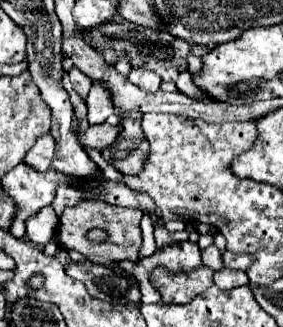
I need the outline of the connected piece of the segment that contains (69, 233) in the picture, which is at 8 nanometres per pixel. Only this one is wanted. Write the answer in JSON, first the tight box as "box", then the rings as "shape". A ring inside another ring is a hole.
{"box":[57,200,143,264],"shape":[[[83,200],[73,208],[65,208],[59,226],[57,226],[57,244],[65,250],[77,250],[85,254],[93,264],[115,264],[121,260],[139,260],[139,248],[141,248],[141,222],[143,212],[137,208],[121,208],[107,204],[103,200]],[[91,226],[99,226],[109,232],[107,244],[89,244],[85,234],[91,230]]]}

